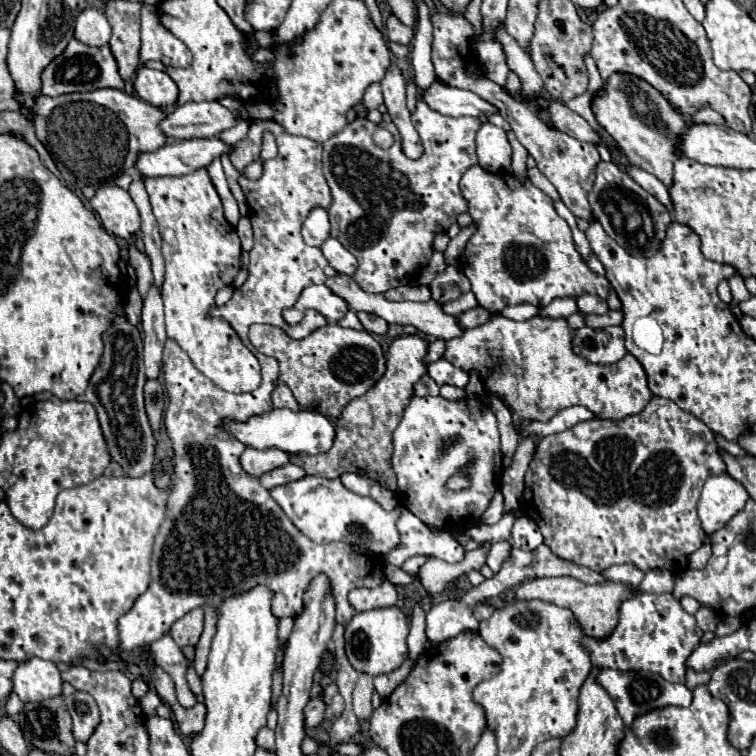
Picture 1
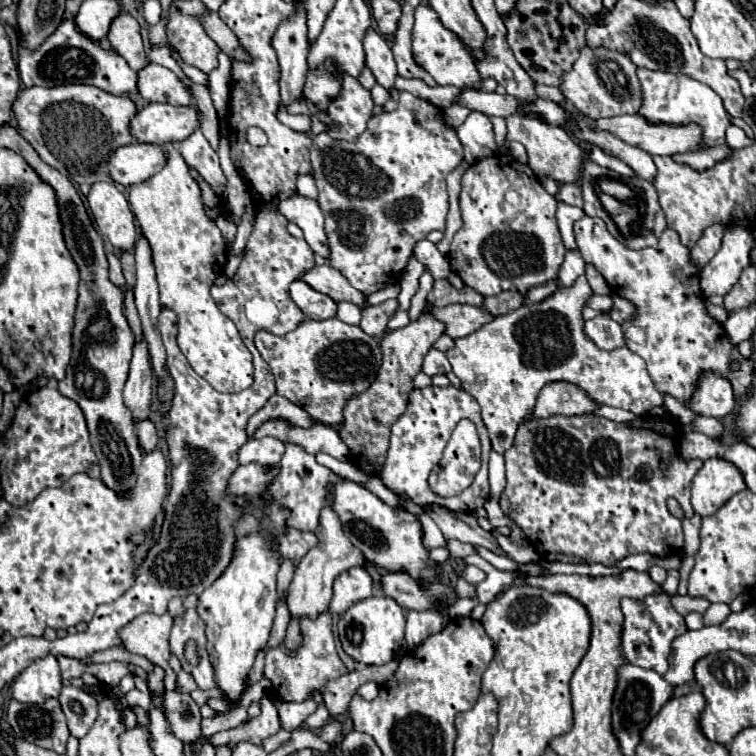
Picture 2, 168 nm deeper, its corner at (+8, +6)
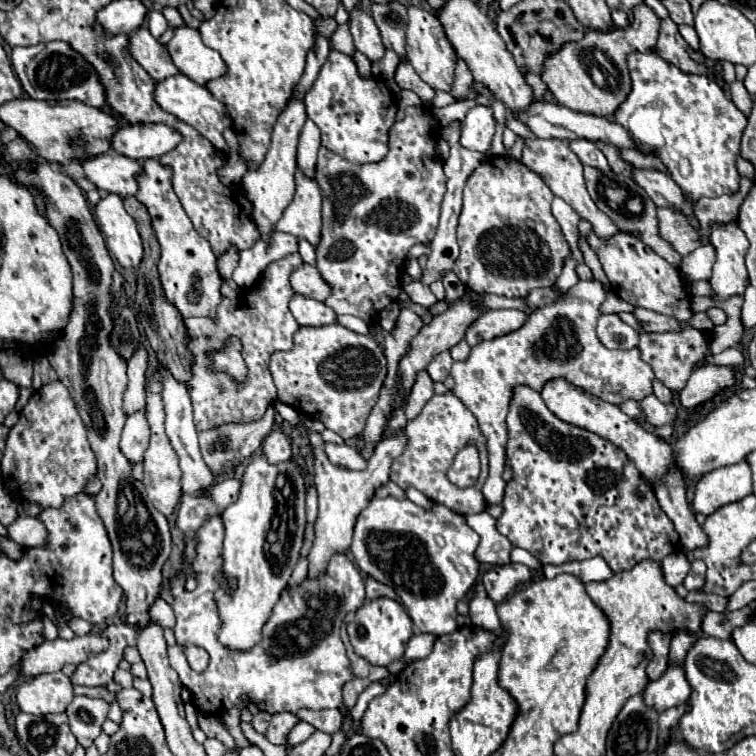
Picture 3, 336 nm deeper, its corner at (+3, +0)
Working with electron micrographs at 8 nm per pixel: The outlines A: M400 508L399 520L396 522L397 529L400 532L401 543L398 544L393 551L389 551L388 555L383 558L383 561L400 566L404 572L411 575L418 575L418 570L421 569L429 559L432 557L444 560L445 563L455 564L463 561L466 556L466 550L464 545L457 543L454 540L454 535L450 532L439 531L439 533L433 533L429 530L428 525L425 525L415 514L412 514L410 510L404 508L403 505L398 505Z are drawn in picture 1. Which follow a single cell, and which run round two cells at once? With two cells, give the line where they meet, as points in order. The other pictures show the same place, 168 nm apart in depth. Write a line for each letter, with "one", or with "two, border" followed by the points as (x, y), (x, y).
A: two, border (432, 556), (422, 553), (411, 555), (400, 566)

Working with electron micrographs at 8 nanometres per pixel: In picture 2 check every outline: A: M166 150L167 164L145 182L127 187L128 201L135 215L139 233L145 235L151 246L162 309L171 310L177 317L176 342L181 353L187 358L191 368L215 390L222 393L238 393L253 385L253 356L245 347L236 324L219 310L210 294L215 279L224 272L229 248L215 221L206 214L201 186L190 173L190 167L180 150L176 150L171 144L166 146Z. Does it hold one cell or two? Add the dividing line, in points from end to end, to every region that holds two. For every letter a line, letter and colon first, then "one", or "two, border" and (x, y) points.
A: one

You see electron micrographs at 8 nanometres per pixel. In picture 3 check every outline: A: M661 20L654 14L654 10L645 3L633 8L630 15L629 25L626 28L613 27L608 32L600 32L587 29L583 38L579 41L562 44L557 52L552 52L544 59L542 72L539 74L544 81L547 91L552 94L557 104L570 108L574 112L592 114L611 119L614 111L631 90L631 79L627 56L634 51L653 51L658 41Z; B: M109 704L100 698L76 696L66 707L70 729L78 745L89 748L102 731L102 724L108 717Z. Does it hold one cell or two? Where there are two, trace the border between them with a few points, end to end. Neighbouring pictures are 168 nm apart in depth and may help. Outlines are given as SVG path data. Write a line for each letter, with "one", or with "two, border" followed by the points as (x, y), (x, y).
A: one
B: one

